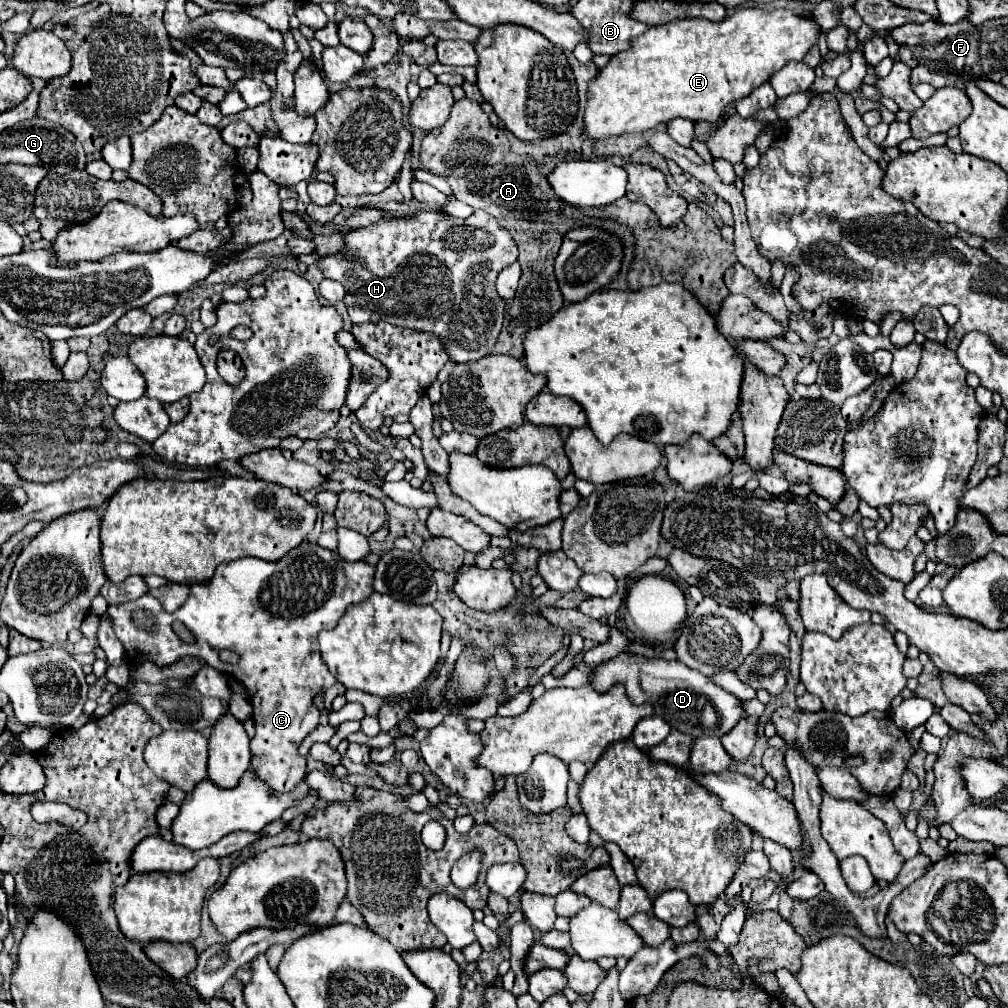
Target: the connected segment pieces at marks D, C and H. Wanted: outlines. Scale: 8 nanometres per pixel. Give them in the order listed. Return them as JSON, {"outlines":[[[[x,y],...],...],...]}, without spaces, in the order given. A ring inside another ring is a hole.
{"outlines":[[[[619,654],[609,662],[597,666],[591,686],[599,692],[609,690],[613,684],[623,684],[627,696],[633,704],[653,704],[655,714],[661,716],[673,730],[689,734],[693,738],[699,736],[717,736],[729,732],[741,716],[745,714],[743,702],[717,686],[709,676],[685,668],[685,664],[677,660],[649,660],[633,654]]],[[[305,540],[301,546],[293,548],[293,552],[285,554],[277,562],[265,562],[257,558],[241,558],[229,564],[221,564],[213,578],[203,584],[191,584],[191,594],[185,600],[185,604],[175,610],[173,614],[167,614],[159,600],[153,596],[141,596],[133,602],[115,604],[109,606],[107,614],[113,624],[113,630],[117,638],[123,642],[127,652],[127,662],[141,664],[145,660],[151,660],[159,668],[167,666],[167,662],[175,662],[183,656],[195,656],[205,660],[209,666],[229,674],[231,678],[239,680],[247,696],[253,704],[253,722],[255,722],[255,738],[251,740],[251,754],[253,758],[259,758],[261,762],[251,762],[251,768],[277,792],[289,792],[299,780],[305,778],[307,762],[297,752],[299,744],[307,734],[311,734],[319,726],[321,710],[313,706],[313,696],[319,690],[325,690],[325,710],[331,712],[331,702],[335,696],[345,692],[345,686],[325,668],[321,656],[319,656],[319,644],[317,634],[321,630],[331,630],[337,626],[337,620],[345,614],[347,606],[359,604],[367,600],[373,594],[373,576],[375,568],[363,560],[359,562],[347,562],[337,552],[331,552],[327,548],[321,548],[317,542]],[[135,610],[147,610],[153,618],[151,630],[141,630],[133,620],[131,614]],[[181,620],[193,634],[195,644],[185,644],[175,632],[173,622]],[[231,650],[239,656],[223,656],[221,652]]],[[[417,210],[401,220],[397,218],[391,218],[391,220],[383,220],[379,224],[371,224],[371,226],[365,226],[365,228],[357,228],[357,230],[351,230],[345,234],[345,246],[341,252],[335,252],[335,254],[327,254],[327,256],[319,256],[317,252],[313,254],[307,254],[307,256],[295,256],[297,264],[307,264],[307,266],[317,266],[325,278],[331,278],[331,280],[337,280],[343,284],[345,288],[345,306],[347,306],[347,312],[351,316],[351,320],[355,324],[363,324],[363,322],[389,322],[393,326],[399,326],[399,328],[409,328],[409,330],[421,330],[421,332],[429,332],[433,336],[437,336],[443,344],[443,350],[449,354],[449,360],[453,362],[467,362],[467,360],[477,360],[481,356],[487,356],[495,342],[497,342],[497,336],[501,332],[501,326],[503,326],[503,318],[505,318],[505,302],[499,298],[499,314],[495,314],[495,300],[497,300],[497,292],[495,292],[495,278],[497,274],[513,264],[517,260],[517,246],[515,246],[515,240],[511,238],[511,234],[501,228],[497,224],[497,220],[493,220],[487,212],[473,212],[469,218],[461,220],[461,218],[451,218],[447,214],[441,214],[437,210]]]]}

